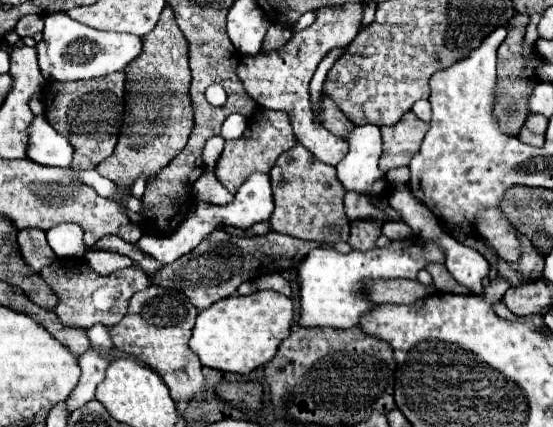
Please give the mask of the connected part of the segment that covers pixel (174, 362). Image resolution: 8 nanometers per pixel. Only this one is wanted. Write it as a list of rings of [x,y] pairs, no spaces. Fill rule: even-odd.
[[[150,285],[144,291],[132,295],[124,319],[110,327],[116,349],[126,355],[136,355],[142,363],[156,371],[170,389],[170,395],[176,403],[204,401],[206,381],[202,375],[200,359],[188,347],[196,315],[196,307],[184,293]]]

